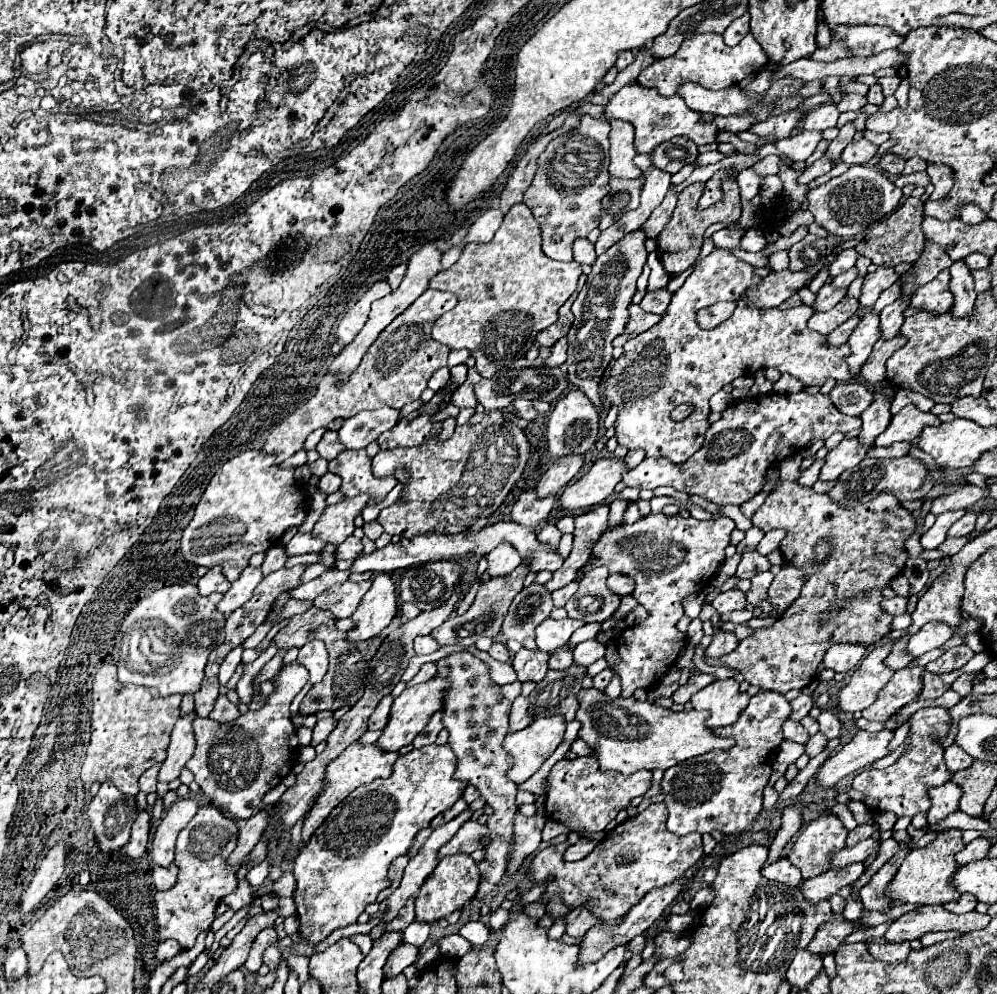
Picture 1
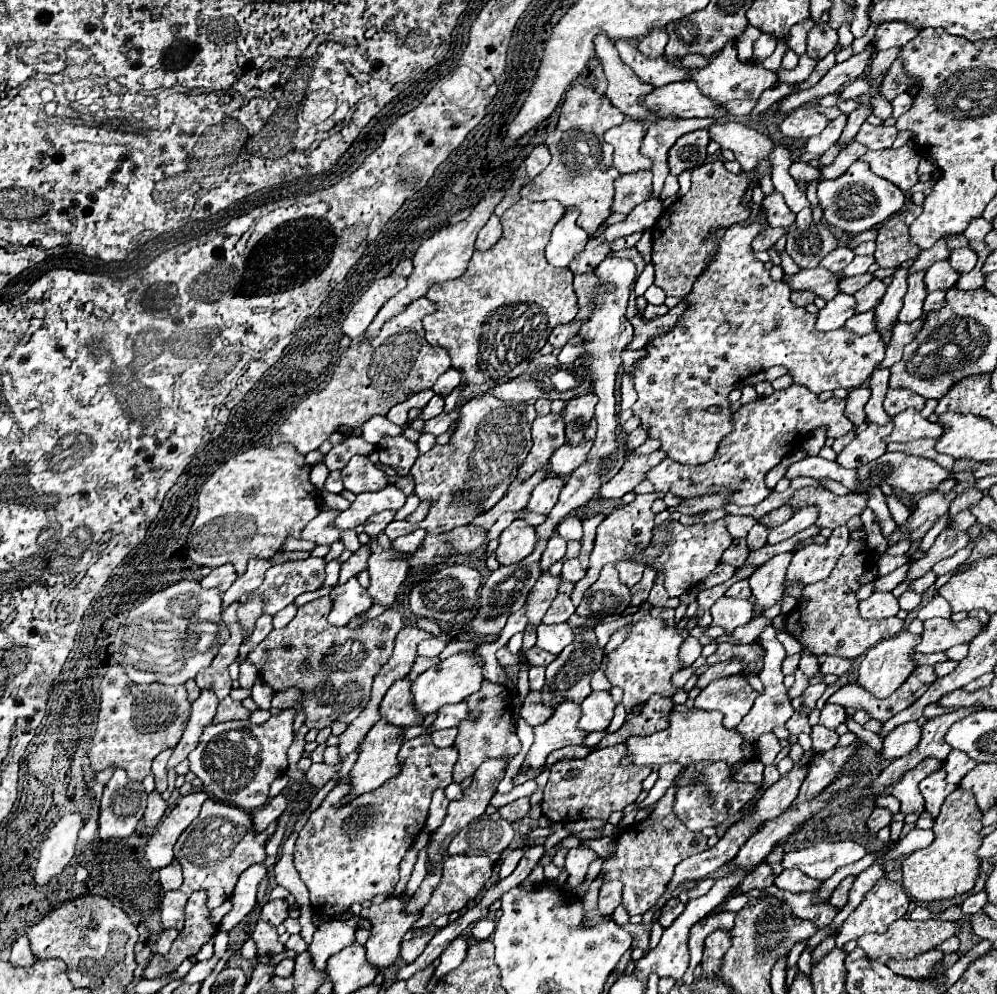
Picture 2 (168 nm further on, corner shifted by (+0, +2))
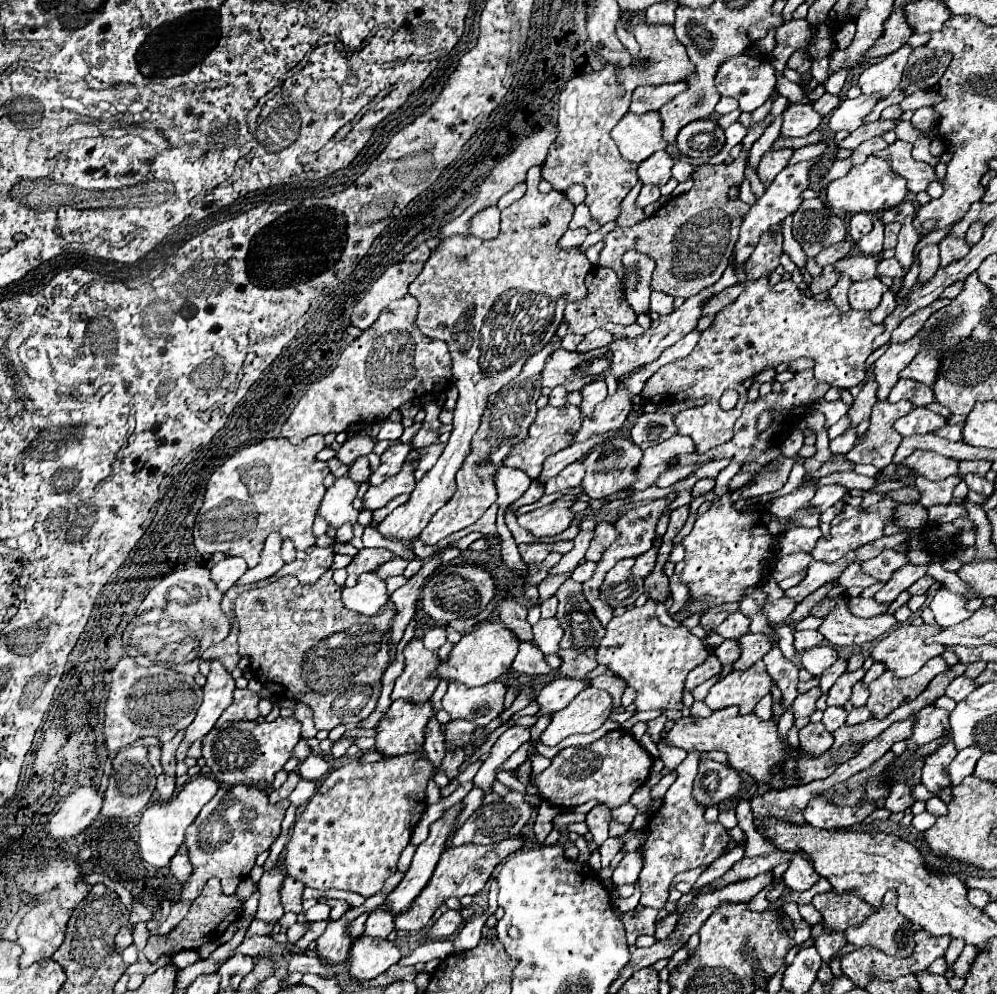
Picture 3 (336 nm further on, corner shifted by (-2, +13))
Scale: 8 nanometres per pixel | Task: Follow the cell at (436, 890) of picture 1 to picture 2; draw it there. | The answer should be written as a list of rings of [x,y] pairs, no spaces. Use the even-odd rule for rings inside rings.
[[[454,855],[454,857],[446,857],[442,863],[442,879],[436,885],[428,905],[420,911],[420,919],[416,921],[414,929],[422,929],[432,925],[434,919],[438,919],[440,915],[452,913],[452,911],[460,911],[468,901],[472,901],[480,889],[484,887],[484,883],[490,879],[492,875],[492,859],[490,857],[476,857],[476,855]]]

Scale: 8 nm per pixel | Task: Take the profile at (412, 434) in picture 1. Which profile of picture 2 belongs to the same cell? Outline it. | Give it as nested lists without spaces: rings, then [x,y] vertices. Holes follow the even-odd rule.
[[[404,435],[396,437],[382,437],[376,445],[376,451],[380,455],[380,461],[384,465],[390,465],[398,471],[398,475],[408,475],[412,463],[418,457],[418,445]]]

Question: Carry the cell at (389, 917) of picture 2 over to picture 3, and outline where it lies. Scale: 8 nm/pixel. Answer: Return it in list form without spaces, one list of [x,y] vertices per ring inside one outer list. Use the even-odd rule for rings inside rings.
[[[456,802],[452,808],[448,808],[440,820],[436,820],[430,826],[428,838],[416,848],[416,854],[412,858],[412,864],[404,876],[404,880],[398,884],[398,888],[388,896],[392,914],[400,914],[410,908],[410,902],[422,892],[422,888],[428,884],[442,852],[444,842],[454,832],[454,818],[458,818],[458,810],[462,810],[462,802]]]

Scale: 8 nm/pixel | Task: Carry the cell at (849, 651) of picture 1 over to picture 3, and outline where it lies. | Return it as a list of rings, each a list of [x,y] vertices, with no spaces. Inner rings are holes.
[[[822,644],[822,646],[816,646],[816,648],[810,648],[802,654],[802,666],[812,674],[812,676],[820,676],[826,668],[830,668],[834,662],[838,660],[838,652],[828,646],[828,644]]]

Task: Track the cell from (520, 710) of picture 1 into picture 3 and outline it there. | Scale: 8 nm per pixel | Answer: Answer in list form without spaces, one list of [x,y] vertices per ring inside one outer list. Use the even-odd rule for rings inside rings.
[[[556,678],[548,686],[544,686],[536,698],[540,704],[540,714],[554,714],[568,706],[584,688],[590,686],[590,680],[572,680],[572,678]]]

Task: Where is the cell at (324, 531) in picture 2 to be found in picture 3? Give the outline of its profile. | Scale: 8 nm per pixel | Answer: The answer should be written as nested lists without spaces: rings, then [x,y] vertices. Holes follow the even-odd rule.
[[[344,474],[334,480],[334,484],[326,490],[322,498],[322,506],[318,514],[332,526],[342,526],[344,522],[356,522],[358,510],[352,508],[352,500],[356,498],[358,492],[358,482],[350,478],[350,474]]]

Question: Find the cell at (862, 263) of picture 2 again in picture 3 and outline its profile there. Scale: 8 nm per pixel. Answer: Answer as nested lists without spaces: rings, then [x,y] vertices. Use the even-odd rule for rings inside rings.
[[[872,214],[872,222],[874,222],[874,228],[856,244],[860,248],[862,254],[870,254],[870,256],[876,256],[882,252],[882,242],[884,242],[884,224],[880,220],[878,214]]]

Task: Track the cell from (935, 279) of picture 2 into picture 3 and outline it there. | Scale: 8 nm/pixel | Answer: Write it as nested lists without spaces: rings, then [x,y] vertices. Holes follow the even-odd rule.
[[[948,234],[942,242],[940,242],[940,266],[946,266],[954,260],[964,258],[970,252],[970,244],[964,238],[956,238],[952,234]]]

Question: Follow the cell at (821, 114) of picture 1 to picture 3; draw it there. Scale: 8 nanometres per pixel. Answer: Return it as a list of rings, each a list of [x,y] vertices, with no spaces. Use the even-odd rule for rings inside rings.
[[[792,104],[784,112],[784,136],[808,136],[822,122],[822,116],[810,104]]]

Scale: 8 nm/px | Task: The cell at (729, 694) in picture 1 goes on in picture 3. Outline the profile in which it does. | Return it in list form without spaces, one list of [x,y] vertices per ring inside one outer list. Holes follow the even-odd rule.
[[[762,664],[762,672],[758,672],[756,666],[744,670],[744,672],[730,672],[722,680],[718,680],[708,696],[706,706],[710,710],[722,710],[728,706],[738,706],[740,714],[750,714],[760,698],[770,694],[772,678],[766,672],[766,666]]]

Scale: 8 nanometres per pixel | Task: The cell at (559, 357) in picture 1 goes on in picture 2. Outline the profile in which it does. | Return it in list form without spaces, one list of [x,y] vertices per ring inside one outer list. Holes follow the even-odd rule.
[[[572,337],[572,339],[568,341],[568,345],[564,345],[564,347],[560,349],[558,361],[560,361],[562,365],[570,365],[570,363],[574,363],[574,361],[580,357],[580,353],[582,353],[582,343],[578,343],[578,337]]]

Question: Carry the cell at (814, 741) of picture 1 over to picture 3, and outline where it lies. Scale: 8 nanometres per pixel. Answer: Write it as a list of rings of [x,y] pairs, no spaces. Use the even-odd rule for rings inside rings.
[[[828,706],[824,710],[822,722],[824,722],[824,726],[826,726],[828,732],[834,732],[836,728],[840,728],[846,722],[846,716],[848,716],[848,712],[842,706]]]

